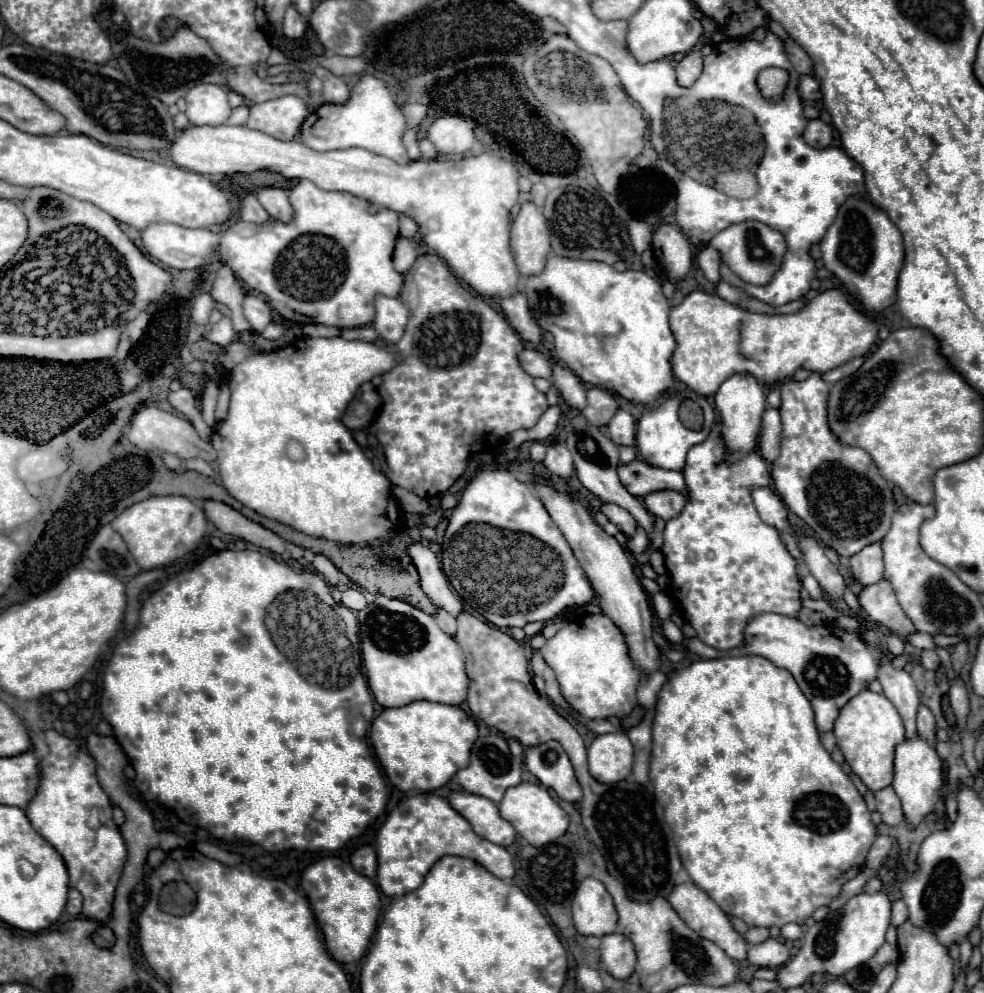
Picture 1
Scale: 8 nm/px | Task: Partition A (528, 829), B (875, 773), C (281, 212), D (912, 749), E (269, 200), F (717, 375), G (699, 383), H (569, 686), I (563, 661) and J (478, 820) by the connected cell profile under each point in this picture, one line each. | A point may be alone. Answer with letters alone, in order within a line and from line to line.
A
B
C E
D
F G
H I
J

